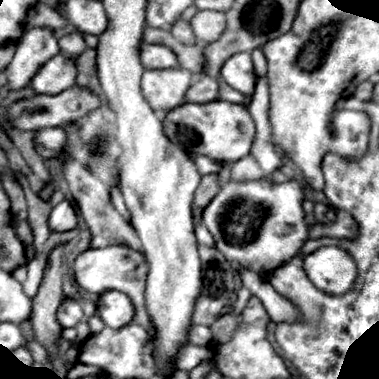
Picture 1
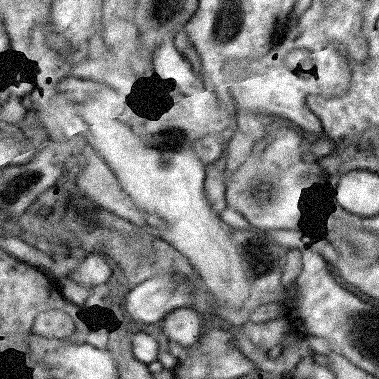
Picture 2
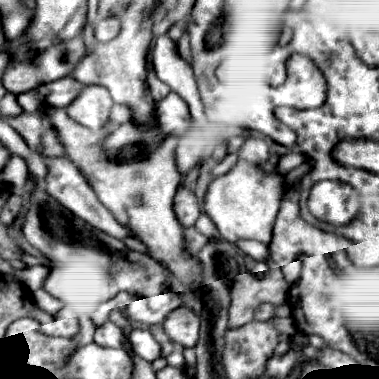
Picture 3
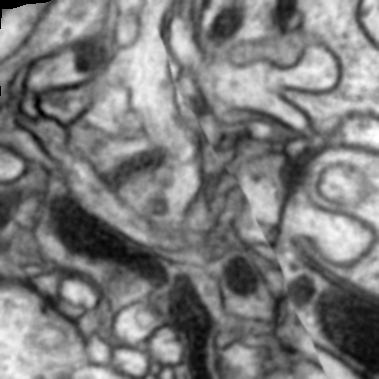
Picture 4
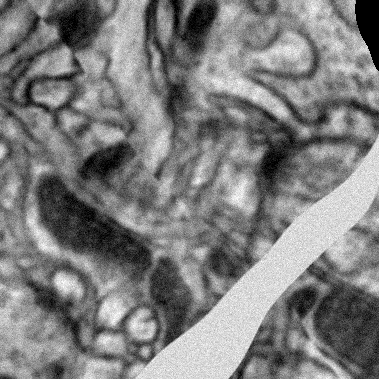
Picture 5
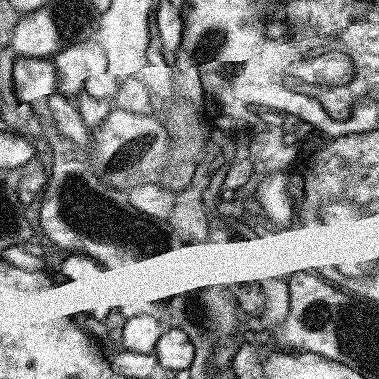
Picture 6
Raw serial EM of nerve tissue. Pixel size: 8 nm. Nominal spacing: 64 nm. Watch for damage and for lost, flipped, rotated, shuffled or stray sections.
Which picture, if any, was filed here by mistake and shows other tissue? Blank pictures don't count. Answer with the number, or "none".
none

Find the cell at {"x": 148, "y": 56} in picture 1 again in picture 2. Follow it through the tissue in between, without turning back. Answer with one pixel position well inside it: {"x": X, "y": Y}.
{"x": 81, "y": 91}

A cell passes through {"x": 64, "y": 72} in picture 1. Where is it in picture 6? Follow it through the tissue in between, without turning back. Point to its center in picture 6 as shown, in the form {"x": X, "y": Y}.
{"x": 2, "y": 150}

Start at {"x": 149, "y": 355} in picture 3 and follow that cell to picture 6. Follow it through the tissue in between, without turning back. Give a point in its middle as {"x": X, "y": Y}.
{"x": 128, "y": 365}

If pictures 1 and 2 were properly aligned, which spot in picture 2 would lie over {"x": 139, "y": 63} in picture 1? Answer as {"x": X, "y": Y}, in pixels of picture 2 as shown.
{"x": 77, "y": 103}

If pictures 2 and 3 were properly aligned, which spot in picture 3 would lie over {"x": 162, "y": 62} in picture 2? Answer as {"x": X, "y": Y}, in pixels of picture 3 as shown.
{"x": 157, "y": 63}

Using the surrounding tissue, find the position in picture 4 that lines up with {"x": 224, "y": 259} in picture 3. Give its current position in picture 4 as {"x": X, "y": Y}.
{"x": 245, "y": 264}

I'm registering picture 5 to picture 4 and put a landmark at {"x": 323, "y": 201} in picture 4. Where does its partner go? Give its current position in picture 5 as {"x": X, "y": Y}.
{"x": 307, "y": 190}

